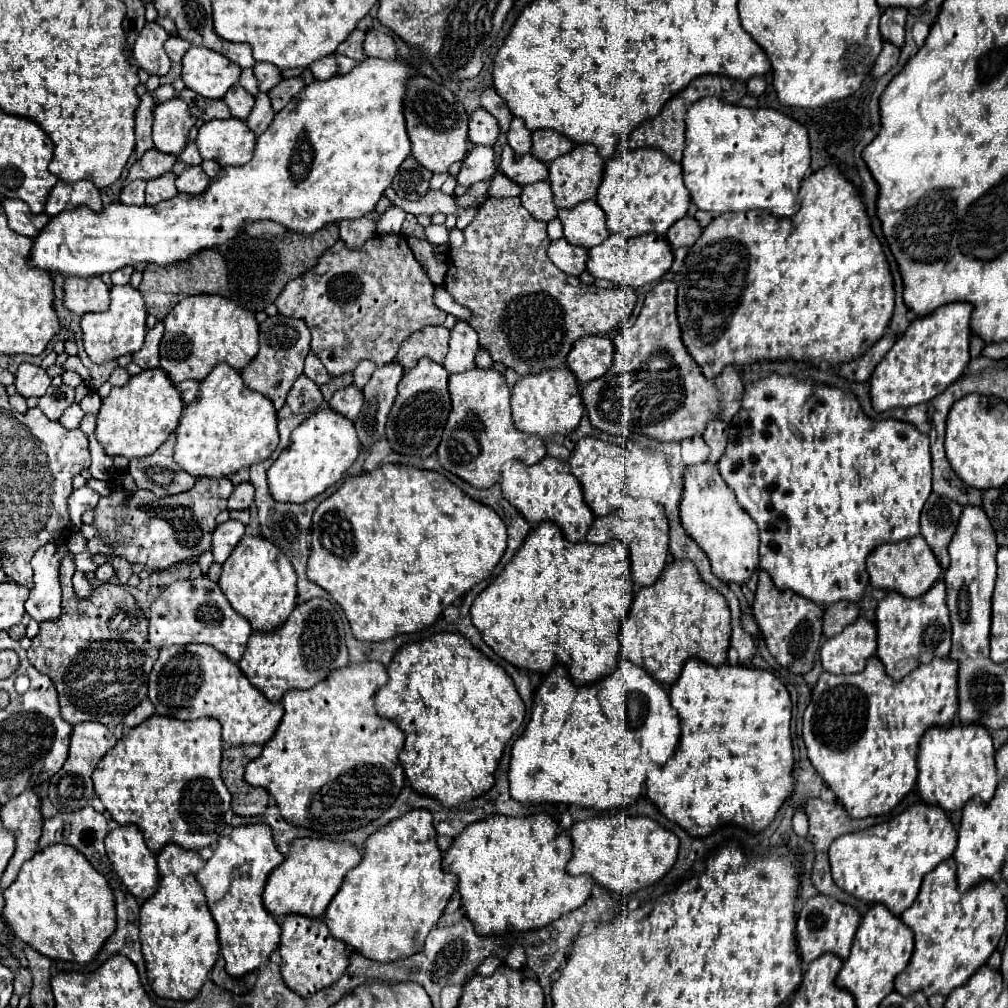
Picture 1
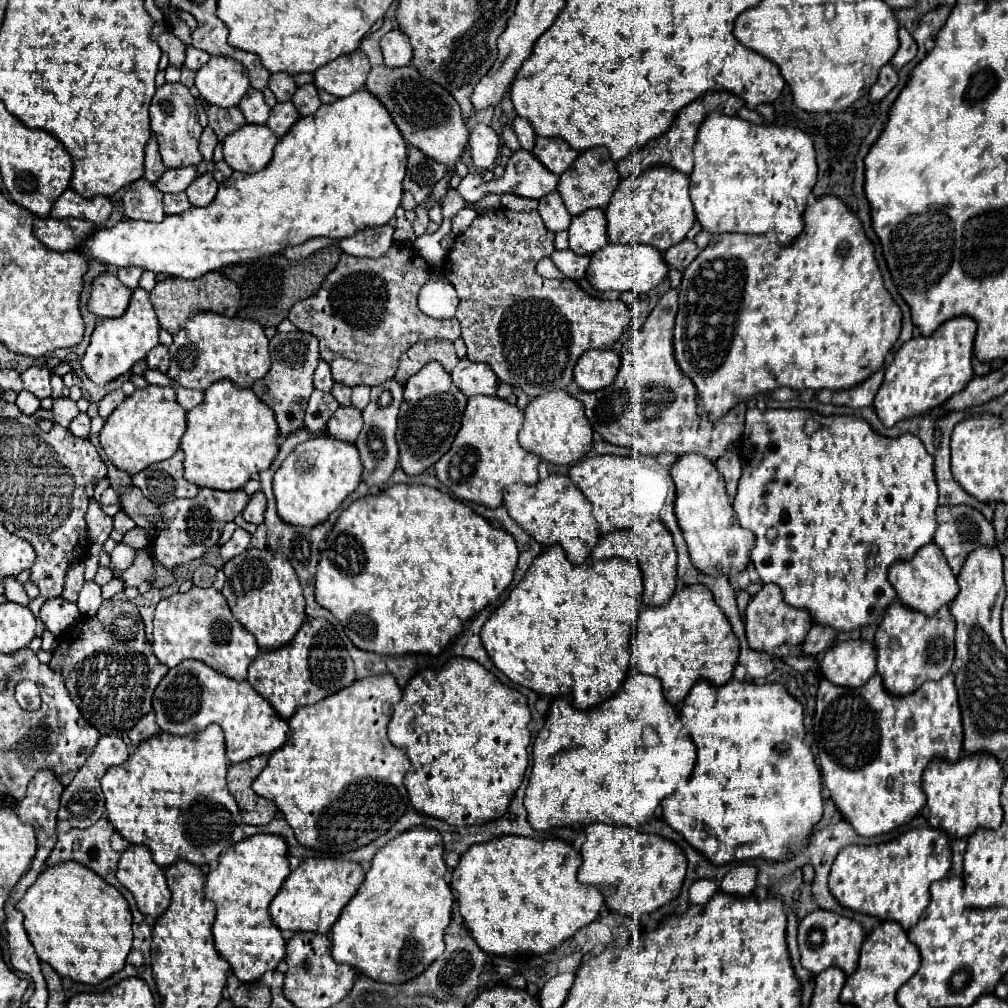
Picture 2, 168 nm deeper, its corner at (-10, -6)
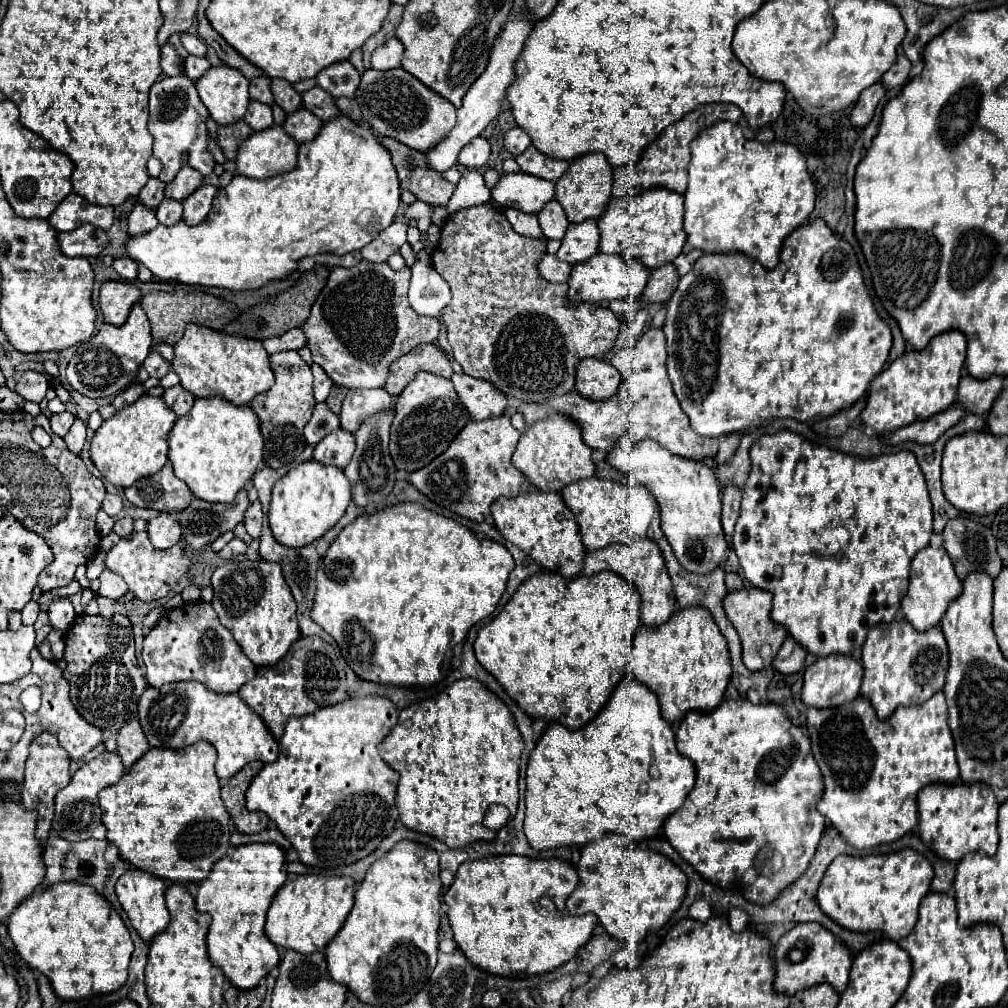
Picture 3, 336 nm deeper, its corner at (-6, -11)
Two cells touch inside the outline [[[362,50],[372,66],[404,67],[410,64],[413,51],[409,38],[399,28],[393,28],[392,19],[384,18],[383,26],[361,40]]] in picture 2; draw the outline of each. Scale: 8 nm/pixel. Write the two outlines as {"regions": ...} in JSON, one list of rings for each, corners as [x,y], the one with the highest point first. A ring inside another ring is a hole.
{"regions":[[[[386,17],[384,18],[383,26],[380,27],[380,29],[377,29],[375,33],[361,40],[361,44],[359,44],[359,50],[362,50],[364,53],[366,53],[370,59],[370,63],[372,63],[372,66],[379,66],[383,64],[380,41],[381,38],[383,38],[384,35],[389,33],[389,31],[392,29],[392,19]]],[[[393,28],[381,38],[380,49],[386,67],[404,67],[410,64],[413,55],[411,44],[399,28]]]]}

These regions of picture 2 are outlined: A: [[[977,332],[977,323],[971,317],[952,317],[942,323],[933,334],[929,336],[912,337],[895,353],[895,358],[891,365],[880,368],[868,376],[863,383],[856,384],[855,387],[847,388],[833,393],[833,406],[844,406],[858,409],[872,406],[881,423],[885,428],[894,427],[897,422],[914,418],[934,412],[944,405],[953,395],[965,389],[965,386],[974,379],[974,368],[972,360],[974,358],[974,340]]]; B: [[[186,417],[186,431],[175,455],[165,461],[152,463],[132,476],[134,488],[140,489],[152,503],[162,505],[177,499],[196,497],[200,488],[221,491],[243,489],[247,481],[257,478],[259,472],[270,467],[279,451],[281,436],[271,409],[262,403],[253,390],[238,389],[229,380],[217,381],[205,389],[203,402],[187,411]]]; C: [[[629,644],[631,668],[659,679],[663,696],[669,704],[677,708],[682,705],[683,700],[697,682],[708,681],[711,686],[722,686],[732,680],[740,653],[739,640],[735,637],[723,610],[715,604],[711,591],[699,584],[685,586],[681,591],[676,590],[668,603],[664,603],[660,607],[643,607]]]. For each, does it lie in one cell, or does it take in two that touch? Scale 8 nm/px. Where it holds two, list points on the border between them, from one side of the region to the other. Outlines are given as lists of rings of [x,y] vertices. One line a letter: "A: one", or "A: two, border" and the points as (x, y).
A: two, border (884, 368), (882, 381), (874, 394), (871, 405)
B: two, border (179, 448), (183, 454), (184, 478), (200, 487)
C: one

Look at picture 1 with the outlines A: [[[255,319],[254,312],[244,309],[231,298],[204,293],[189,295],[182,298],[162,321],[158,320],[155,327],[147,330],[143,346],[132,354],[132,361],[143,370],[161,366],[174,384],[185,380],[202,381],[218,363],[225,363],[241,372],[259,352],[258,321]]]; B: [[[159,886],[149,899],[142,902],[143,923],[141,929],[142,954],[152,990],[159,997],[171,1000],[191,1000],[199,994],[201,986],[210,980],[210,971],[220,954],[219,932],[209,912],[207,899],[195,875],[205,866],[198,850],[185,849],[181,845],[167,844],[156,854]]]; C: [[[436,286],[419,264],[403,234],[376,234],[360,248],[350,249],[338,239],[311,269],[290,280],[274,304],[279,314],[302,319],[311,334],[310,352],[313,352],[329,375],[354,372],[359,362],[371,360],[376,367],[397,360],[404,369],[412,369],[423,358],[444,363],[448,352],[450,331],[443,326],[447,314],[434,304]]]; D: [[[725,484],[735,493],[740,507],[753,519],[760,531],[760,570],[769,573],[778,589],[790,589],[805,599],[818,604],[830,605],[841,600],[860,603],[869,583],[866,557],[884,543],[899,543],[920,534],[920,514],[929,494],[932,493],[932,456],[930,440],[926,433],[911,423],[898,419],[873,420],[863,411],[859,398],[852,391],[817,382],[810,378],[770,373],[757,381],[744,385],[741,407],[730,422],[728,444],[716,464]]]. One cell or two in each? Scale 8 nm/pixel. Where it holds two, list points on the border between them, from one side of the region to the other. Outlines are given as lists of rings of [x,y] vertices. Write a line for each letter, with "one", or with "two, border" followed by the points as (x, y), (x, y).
A: two, border (162, 321), (163, 333), (158, 345), (160, 365)
B: one
C: two, border (442, 326), (428, 325), (415, 330), (400, 345), (395, 357), (396, 359)
D: one

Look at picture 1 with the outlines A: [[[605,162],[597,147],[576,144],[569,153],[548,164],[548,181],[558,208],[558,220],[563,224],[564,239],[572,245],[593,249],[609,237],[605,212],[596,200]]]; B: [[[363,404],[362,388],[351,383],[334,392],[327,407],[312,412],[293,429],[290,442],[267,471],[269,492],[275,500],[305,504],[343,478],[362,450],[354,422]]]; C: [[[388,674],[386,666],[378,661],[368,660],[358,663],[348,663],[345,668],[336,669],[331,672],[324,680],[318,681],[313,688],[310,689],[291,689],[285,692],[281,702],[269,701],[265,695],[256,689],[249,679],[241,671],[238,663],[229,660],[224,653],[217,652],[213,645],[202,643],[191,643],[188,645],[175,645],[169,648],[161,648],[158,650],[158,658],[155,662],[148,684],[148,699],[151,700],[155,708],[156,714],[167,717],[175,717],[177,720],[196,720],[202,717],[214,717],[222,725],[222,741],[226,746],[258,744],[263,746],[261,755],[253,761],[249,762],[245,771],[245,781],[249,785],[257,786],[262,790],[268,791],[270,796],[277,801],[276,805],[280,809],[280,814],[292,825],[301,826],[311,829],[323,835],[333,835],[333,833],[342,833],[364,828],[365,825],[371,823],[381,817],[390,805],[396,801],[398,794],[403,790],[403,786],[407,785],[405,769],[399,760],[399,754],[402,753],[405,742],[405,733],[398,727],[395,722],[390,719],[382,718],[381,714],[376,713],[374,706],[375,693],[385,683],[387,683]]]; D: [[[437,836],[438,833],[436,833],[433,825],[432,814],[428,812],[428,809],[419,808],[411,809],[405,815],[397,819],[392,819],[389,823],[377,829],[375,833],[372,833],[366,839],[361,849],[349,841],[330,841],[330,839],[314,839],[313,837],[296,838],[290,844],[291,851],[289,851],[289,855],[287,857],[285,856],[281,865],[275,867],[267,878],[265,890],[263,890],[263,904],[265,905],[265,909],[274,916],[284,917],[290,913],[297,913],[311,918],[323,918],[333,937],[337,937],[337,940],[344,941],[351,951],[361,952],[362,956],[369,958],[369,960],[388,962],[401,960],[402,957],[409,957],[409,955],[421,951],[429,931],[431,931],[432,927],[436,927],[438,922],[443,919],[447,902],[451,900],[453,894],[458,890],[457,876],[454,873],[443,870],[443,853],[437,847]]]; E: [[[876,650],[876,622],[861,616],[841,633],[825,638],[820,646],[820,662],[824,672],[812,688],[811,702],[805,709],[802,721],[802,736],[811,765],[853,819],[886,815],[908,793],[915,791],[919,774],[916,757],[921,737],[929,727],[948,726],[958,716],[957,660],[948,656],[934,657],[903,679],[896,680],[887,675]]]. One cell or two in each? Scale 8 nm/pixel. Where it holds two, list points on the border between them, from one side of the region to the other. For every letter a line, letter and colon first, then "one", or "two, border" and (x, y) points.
A: two, border (595, 200), (584, 200), (572, 208), (558, 210)
B: two, border (328, 407), (341, 414), (354, 421)
C: two, border (281, 702), (283, 708), (282, 717), (274, 733), (263, 745)
D: two, border (361, 849), (360, 861), (344, 875), (340, 886), (328, 903), (322, 917)
E: two, border (875, 656), (871, 655), (858, 672), (846, 674), (824, 672)

